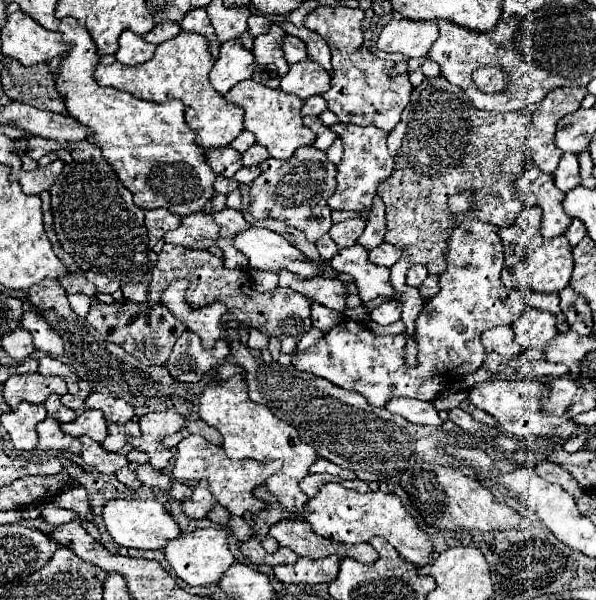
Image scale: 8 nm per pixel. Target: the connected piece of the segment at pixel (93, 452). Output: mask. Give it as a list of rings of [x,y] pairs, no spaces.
[[[88,436],[80,438],[84,448],[82,448],[82,458],[88,466],[92,466],[94,470],[102,472],[102,474],[116,474],[120,468],[126,466],[126,458],[118,452],[108,452],[104,450],[98,442],[90,440]]]

